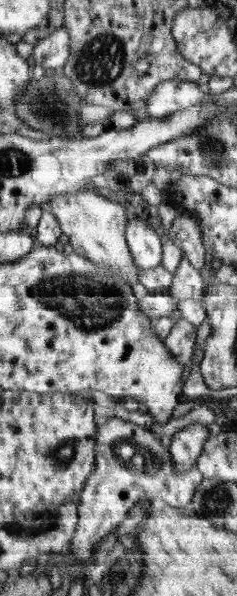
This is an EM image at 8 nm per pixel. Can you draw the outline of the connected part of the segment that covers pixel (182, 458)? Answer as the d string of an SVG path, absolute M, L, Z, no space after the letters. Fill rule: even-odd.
M195 423L178 430L167 440L176 472L187 472L197 465L210 436L206 425Z

